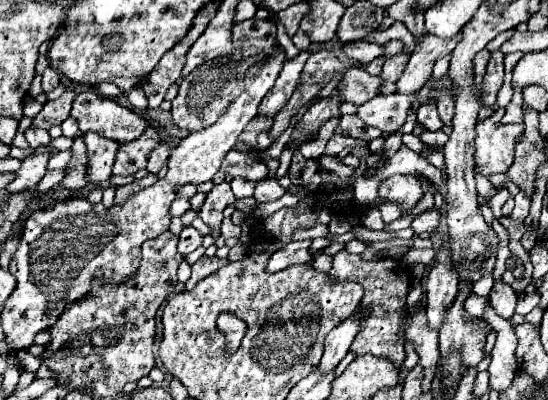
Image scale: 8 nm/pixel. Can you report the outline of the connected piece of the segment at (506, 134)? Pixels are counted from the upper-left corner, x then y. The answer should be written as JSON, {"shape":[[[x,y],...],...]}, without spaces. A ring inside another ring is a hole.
{"shape":[[[498,109],[496,113],[492,113],[490,117],[482,119],[476,125],[476,153],[474,153],[476,165],[474,165],[474,173],[484,175],[488,179],[494,173],[506,173],[508,171],[508,167],[512,165],[512,159],[514,159],[514,145],[516,145],[520,133],[524,131],[522,125],[502,125],[500,123],[502,115],[504,115],[504,109]]]}

